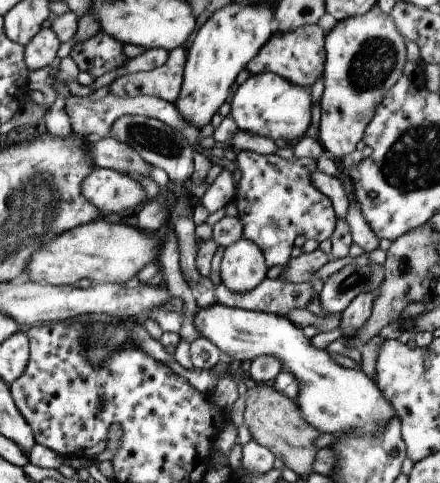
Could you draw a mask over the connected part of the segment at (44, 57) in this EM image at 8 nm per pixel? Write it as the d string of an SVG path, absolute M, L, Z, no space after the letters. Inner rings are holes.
M46 24L40 28L34 37L24 46L24 63L29 70L36 70L48 65L60 45L59 39Z

